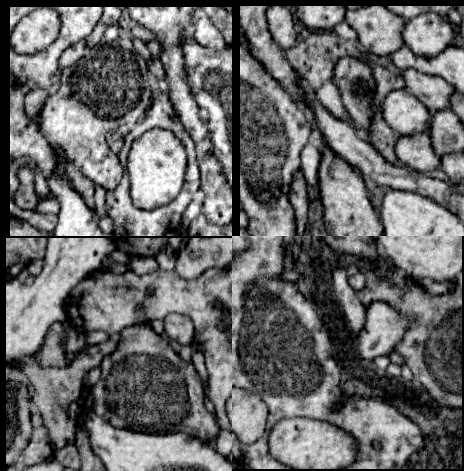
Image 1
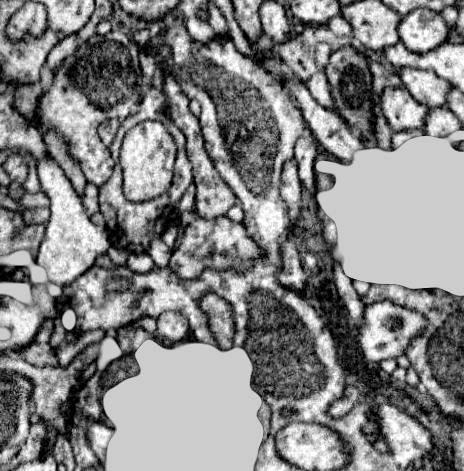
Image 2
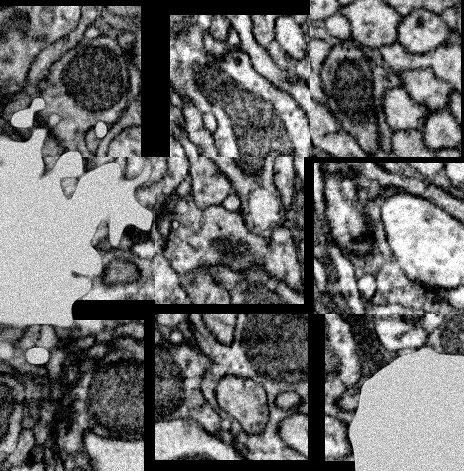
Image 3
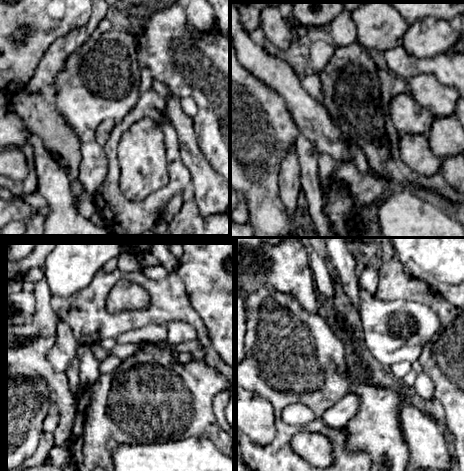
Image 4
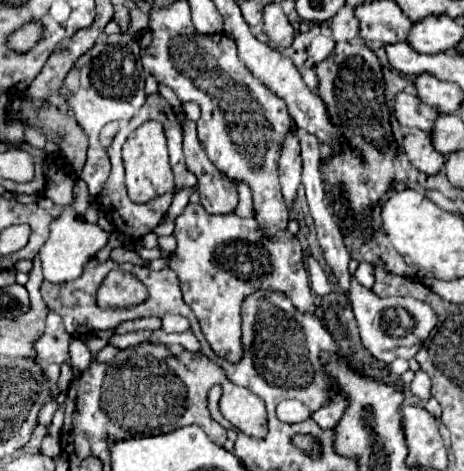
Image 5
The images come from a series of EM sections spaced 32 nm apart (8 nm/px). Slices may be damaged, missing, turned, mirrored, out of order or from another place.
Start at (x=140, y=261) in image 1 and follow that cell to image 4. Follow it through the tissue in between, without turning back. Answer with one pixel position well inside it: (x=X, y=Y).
(x=157, y=273)

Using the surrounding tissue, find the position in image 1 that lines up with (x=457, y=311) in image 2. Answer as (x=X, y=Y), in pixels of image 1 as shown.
(x=454, y=308)

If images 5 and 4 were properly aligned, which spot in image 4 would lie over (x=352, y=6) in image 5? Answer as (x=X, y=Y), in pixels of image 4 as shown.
(x=351, y=10)

